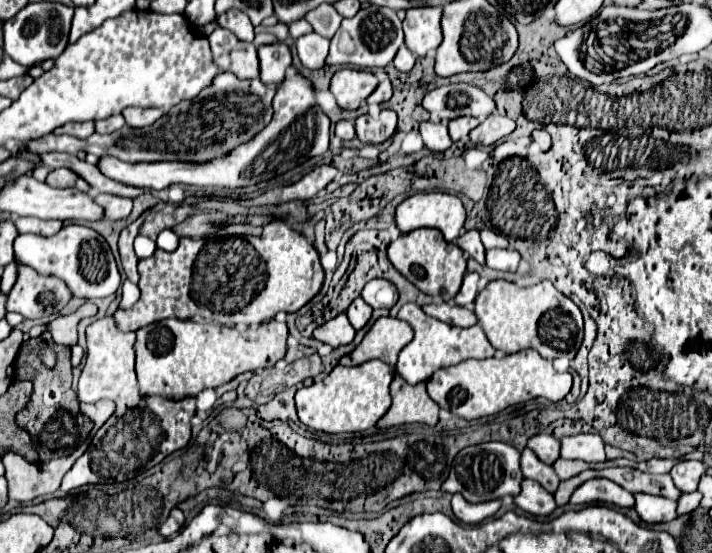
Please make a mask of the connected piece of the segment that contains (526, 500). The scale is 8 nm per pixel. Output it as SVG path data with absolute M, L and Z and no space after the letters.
M523 480L521 494L515 496L515 504L533 514L533 516L549 516L555 510L553 494L549 494L539 482L535 480Z

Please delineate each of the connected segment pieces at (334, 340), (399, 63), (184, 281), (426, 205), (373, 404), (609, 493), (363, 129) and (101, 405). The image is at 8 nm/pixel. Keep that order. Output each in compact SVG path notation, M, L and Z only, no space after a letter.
M339 314L337 318L333 318L333 320L325 322L323 326L315 328L313 338L337 348L337 346L349 344L355 338L355 328L351 328L351 324L349 324L345 314Z
M403 46L403 48L395 54L393 66L395 66L397 70L401 70L401 72L409 72L409 70L413 68L413 64L415 64L415 56L409 52L407 46Z
M271 222L263 228L259 236L209 236L201 240L181 238L175 252L155 250L147 260L139 260L139 300L129 308L117 308L113 312L119 330L139 330L151 322L163 318L201 318L219 324L261 324L273 318L279 310L297 312L303 308L323 284L323 268L319 264L319 254L301 234L291 230L285 222Z
M417 192L395 208L395 224L401 234L417 228L437 228L447 242L453 242L465 222L461 200L447 192Z
M369 360L359 366L345 368L337 364L331 374L327 374L321 382L299 388L295 394L295 404L299 412L299 420L319 432L361 432L373 428L377 420L389 410L391 396L389 384L393 380L393 368L381 360Z
M597 478L579 486L571 496L571 504L591 504L591 502L605 502L615 504L619 508L633 508L633 494L623 490L619 484L611 480Z
M381 110L377 116L363 114L355 120L355 134L363 144L385 142L397 126L397 116L391 110Z
M99 400L99 402L93 402L93 404L81 402L79 404L79 410L93 420L93 430L97 430L113 414L113 410L115 410L113 406L115 404L111 400Z

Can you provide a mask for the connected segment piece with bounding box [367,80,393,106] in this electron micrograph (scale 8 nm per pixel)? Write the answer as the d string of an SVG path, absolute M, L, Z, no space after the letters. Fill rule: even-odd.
M383 80L377 88L375 88L375 92L367 98L367 104L369 106L373 106L373 104L383 104L383 102L387 102L389 98L391 98L391 82L389 80Z

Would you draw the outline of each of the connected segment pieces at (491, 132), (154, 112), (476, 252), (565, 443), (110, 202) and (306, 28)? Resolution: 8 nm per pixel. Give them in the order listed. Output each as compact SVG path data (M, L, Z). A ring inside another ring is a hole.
M491 114L485 122L481 122L471 134L471 142L475 144L483 144L483 146L489 146L489 144L495 144L497 140L501 140L503 136L511 134L516 128L516 123L511 118L503 118L499 114Z
M127 108L123 112L123 118L125 118L127 126L131 126L131 128L149 126L161 116L163 116L163 110L159 110L159 108Z
M469 230L465 234L461 234L455 244L467 252L471 258L475 258L479 264L485 264L485 248L481 244L481 238L479 238L479 230Z
M577 434L561 438L561 458L585 460L585 462L605 462L603 440L599 434Z
M99 194L95 198L95 202L105 208L105 218L109 218L109 220L121 220L131 214L129 198L121 198L121 196L113 196L113 194Z
M304 19L293 22L289 26L289 32L294 38L313 32L312 26Z

